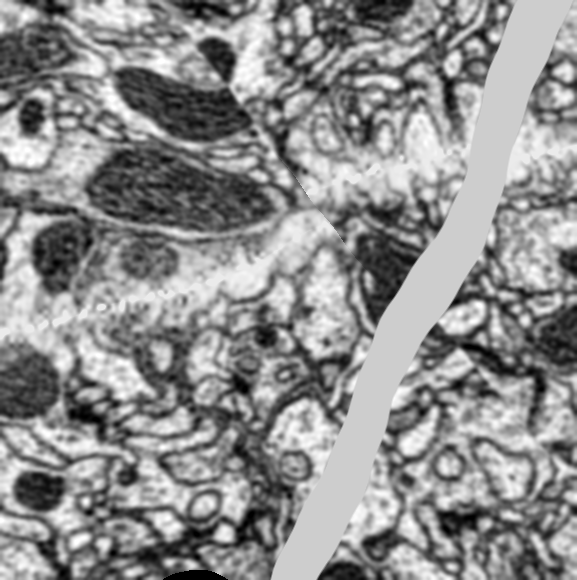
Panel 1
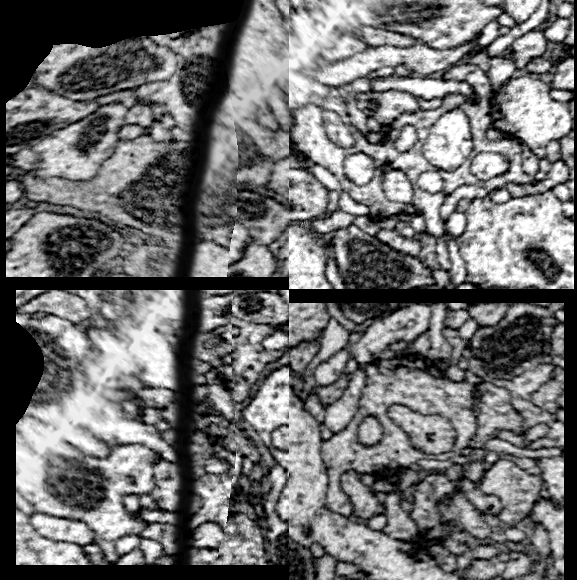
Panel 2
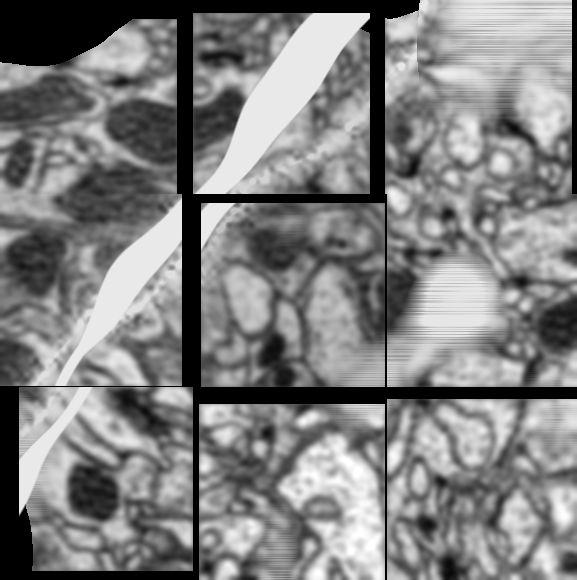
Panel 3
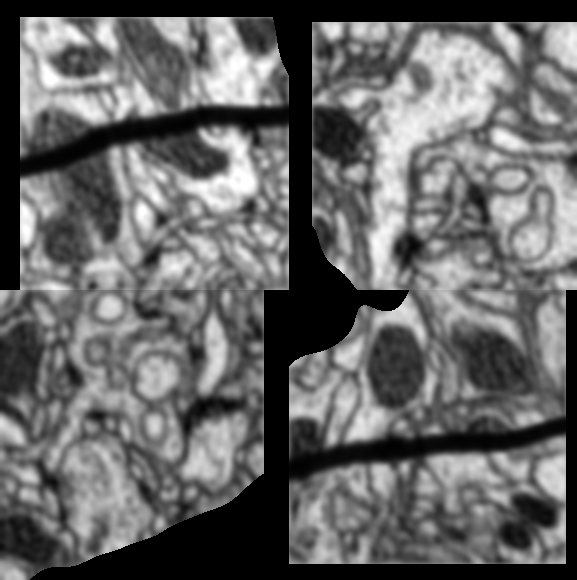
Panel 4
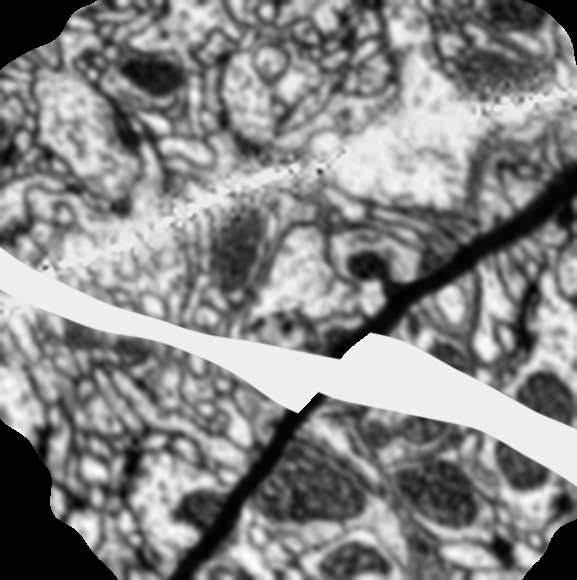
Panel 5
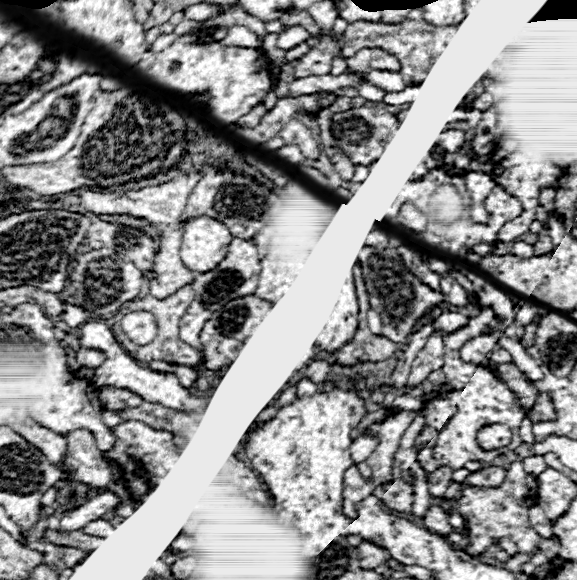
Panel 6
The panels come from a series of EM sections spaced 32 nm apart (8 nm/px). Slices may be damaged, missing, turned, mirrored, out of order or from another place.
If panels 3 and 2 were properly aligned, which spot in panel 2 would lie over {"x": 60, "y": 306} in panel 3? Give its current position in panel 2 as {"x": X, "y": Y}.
{"x": 96, "y": 297}

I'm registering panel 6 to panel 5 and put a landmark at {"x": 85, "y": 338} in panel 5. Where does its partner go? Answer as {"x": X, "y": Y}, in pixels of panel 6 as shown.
{"x": 347, "y": 132}

